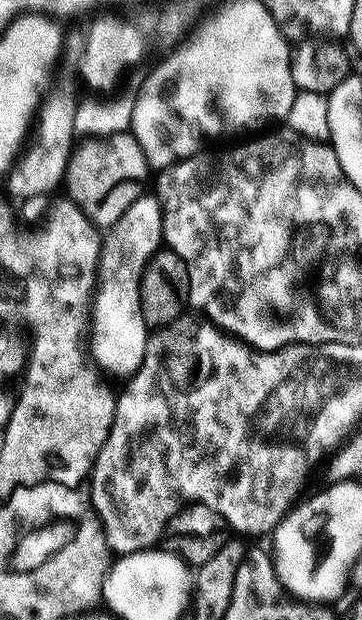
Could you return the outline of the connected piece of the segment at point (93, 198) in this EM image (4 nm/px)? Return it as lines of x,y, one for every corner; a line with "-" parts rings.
134,134
87,137
71,152
71,160
67,163
65,176
65,188
67,187
65,195
80,207
85,217
97,228
110,229
123,216
125,209
129,209
129,205
133,205
133,201
137,201
139,196
144,194
146,187
143,186
147,183
147,174
149,174
147,158
141,145
135,140

